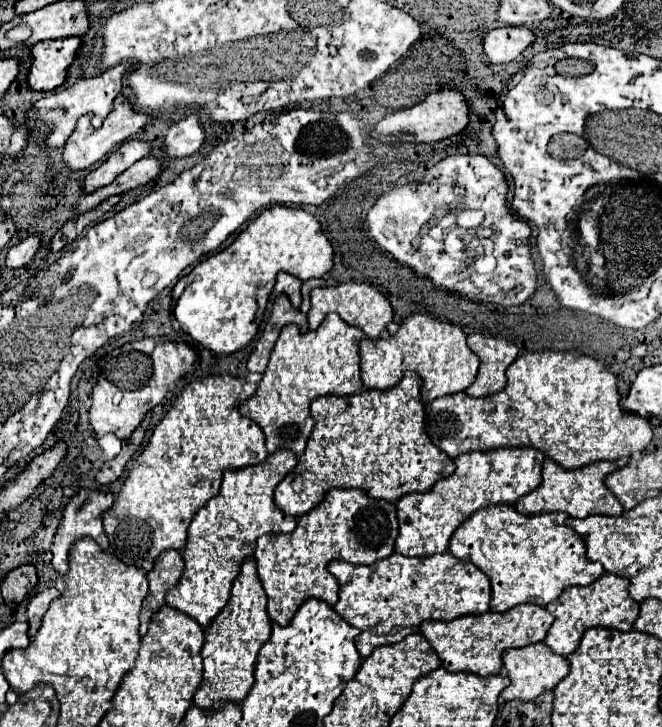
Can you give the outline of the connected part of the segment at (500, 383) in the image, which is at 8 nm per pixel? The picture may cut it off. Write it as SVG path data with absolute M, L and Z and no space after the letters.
M471 334L469 348L481 358L475 382L465 390L469 396L489 396L505 388L505 370L517 358L519 348L509 340L491 334Z

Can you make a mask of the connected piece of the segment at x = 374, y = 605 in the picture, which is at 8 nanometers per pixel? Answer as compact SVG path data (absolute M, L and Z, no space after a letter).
M449 552L439 556L419 556L409 558L403 554L391 554L385 560L379 560L375 564L363 566L363 564L351 564L343 560L333 560L329 564L329 572L339 580L339 602L333 606L335 612L347 620L353 628L359 628L361 634L355 638L355 646L363 658L367 658L377 646L395 644L401 642L405 636L419 632L419 626L423 620L453 620L457 616L467 614L485 614L489 610L491 600L491 584L475 564L459 560L451 556Z

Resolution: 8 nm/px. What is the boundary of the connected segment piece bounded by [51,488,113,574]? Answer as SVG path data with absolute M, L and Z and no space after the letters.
M81 488L73 498L69 498L65 510L63 510L63 520L55 532L55 538L53 538L53 544L51 544L51 552L53 552L53 568L59 572L59 574L65 574L67 572L67 556L69 556L69 548L75 540L79 538L93 538L97 540L97 544L107 550L109 548L109 540L107 540L107 534L103 530L103 512L113 504L113 494L111 492L103 492L103 490L87 490L87 488Z

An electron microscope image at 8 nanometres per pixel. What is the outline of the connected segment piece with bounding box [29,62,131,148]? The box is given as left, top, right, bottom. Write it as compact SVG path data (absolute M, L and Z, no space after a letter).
M123 62L123 64L117 64L109 70L103 70L101 74L93 76L93 78L85 78L85 80L79 80L75 82L73 86L65 88L65 90L59 90L59 92L51 92L49 96L45 96L43 100L39 100L35 104L35 108L29 112L31 118L35 120L45 120L45 124L51 128L51 134L45 138L45 144L47 148L59 148L67 142L67 138L71 136L71 132L75 130L75 124L77 124L77 118L79 116L85 116L89 112L93 112L92 124L94 128L99 128L103 120L109 116L111 108L113 108L113 102L117 98L117 94L121 92L121 86L123 86L123 76L129 74L131 70L131 64L129 62Z

